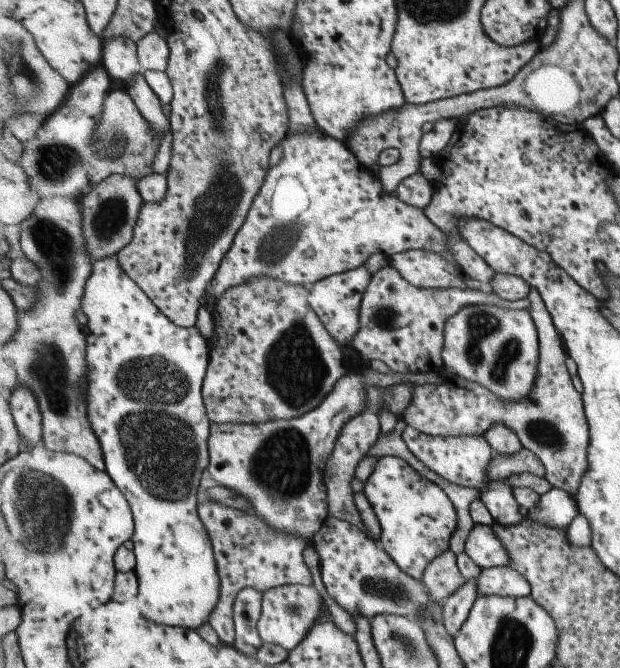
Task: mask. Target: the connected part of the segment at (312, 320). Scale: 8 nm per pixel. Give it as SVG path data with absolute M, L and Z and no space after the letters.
M253 278L243 286L225 292L214 310L215 334L210 341L211 360L202 388L212 423L265 424L272 420L291 420L315 410L336 388L350 366L341 345L331 336L309 304L309 287L289 284L275 278Z

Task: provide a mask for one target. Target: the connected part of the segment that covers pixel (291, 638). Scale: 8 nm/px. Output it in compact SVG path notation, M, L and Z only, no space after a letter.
M283 585L264 592L259 632L264 643L281 645L293 651L308 636L315 622L325 614L325 602L315 586Z

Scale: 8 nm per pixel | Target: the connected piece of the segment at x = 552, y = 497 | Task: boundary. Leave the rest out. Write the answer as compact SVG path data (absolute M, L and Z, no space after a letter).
M555 487L543 494L539 508L528 510L527 513L533 522L561 530L568 530L579 514L576 497Z

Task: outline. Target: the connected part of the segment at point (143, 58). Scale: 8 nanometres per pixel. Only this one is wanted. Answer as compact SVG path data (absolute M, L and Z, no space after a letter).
M157 30L138 42L138 59L144 71L166 72L170 56L169 43Z

